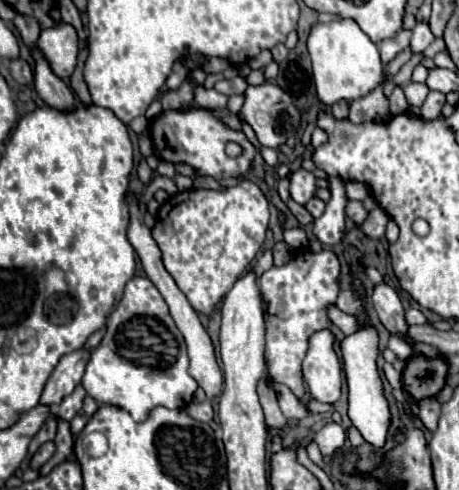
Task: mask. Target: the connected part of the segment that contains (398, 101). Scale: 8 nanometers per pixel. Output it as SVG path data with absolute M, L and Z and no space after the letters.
M400 86L394 88L394 92L390 94L388 100L390 100L390 114L400 114L400 112L404 112L408 108L406 96L404 96L404 92L402 92Z

